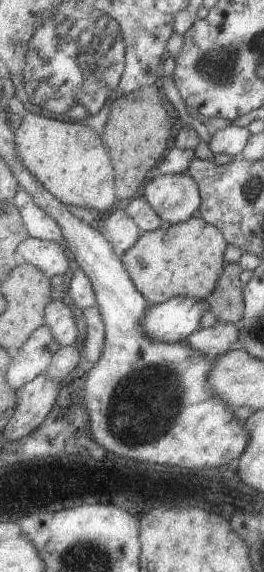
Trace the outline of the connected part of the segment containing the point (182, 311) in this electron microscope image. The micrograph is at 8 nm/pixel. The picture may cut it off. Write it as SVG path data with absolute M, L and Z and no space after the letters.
M178 296L152 306L143 324L152 339L184 342L203 328L202 319L208 310L208 301Z

